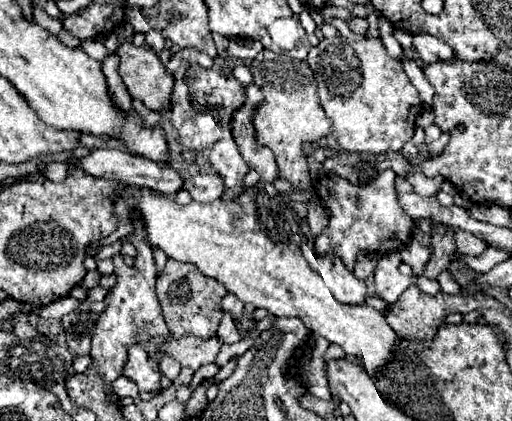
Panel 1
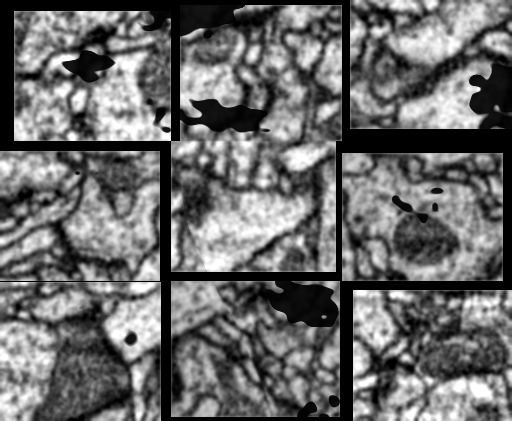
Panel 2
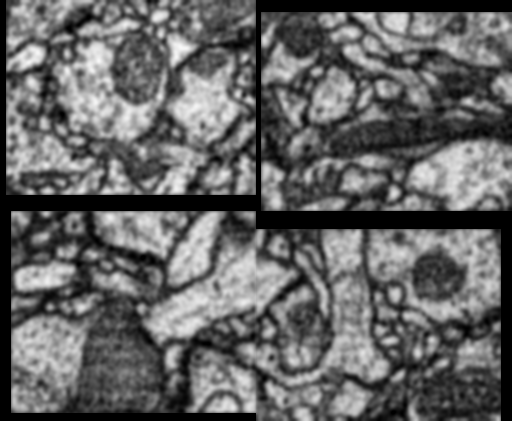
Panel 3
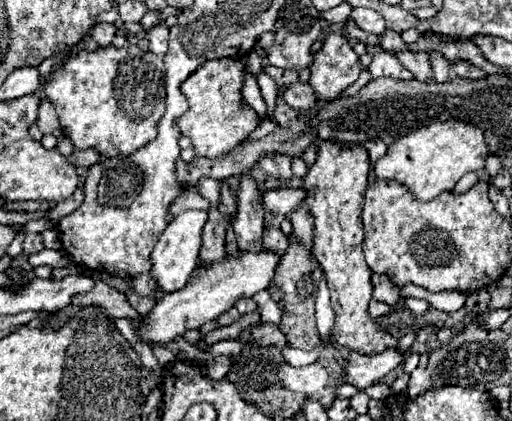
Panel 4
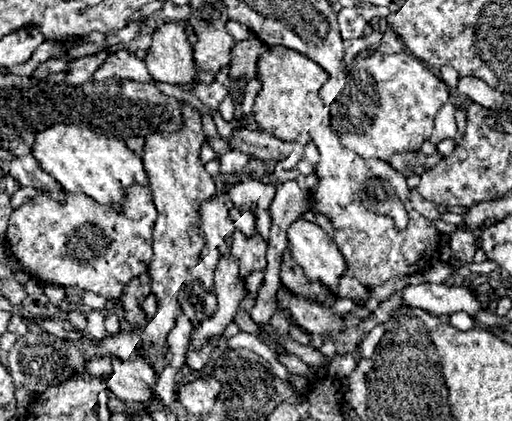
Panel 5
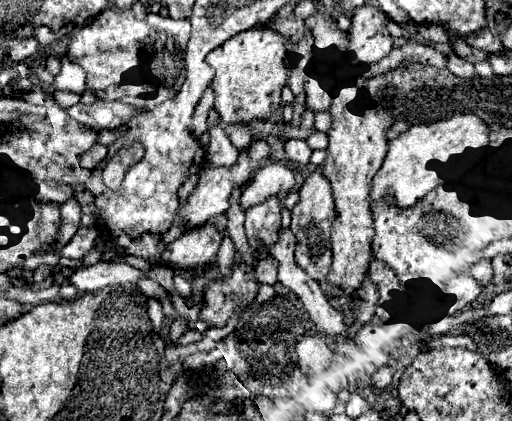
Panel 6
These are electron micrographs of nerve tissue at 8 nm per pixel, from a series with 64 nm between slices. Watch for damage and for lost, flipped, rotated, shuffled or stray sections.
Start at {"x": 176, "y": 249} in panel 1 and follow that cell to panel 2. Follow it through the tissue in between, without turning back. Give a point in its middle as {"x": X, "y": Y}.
{"x": 216, "y": 230}

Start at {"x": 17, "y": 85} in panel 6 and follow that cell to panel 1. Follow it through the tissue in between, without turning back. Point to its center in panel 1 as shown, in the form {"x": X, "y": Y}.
{"x": 430, "y": 49}

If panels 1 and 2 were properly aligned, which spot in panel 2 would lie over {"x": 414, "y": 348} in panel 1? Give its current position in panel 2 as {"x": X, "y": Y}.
{"x": 71, "y": 346}

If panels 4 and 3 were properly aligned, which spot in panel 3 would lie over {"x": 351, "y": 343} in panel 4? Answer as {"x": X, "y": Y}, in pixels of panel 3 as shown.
{"x": 351, "y": 366}

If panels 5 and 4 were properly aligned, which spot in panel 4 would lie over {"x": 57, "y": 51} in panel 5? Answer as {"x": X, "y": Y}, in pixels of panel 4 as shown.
{"x": 452, "y": 51}

